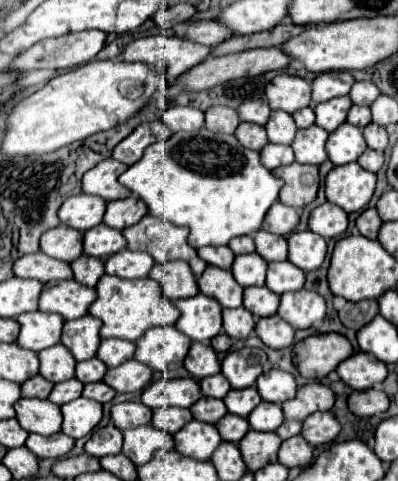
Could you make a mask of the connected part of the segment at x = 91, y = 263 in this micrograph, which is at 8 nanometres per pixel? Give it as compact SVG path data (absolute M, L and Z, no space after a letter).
M87 254L79 256L77 260L71 262L75 280L85 284L85 286L95 286L99 282L99 278L105 274L105 264L101 258L91 258Z

